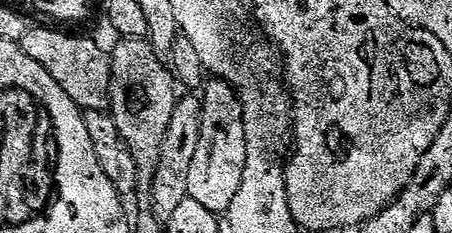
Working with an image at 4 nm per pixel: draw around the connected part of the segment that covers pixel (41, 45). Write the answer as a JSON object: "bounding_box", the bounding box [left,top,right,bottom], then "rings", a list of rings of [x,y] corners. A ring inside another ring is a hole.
{"bounding_box":[17,24,110,109],"rings":[[[31,24],[24,35],[17,41],[19,47],[26,55],[36,59],[50,75],[64,87],[64,91],[70,96],[82,109],[106,109],[110,99],[110,55],[104,48],[101,49],[90,37],[77,37],[74,33],[65,33],[65,28],[54,27],[58,29],[49,29],[46,25]]]}

